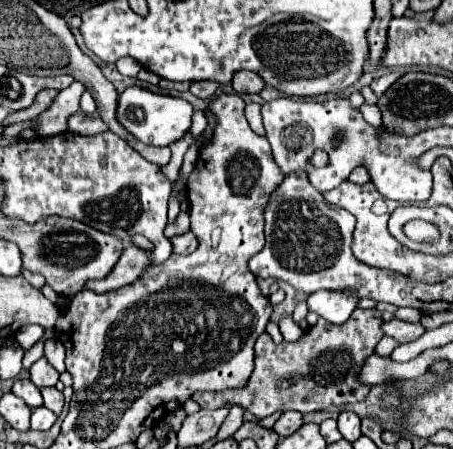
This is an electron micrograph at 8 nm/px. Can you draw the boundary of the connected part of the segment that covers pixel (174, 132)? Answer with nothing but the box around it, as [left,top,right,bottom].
[116,87,192,145]

